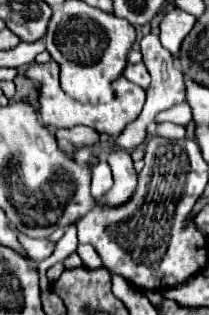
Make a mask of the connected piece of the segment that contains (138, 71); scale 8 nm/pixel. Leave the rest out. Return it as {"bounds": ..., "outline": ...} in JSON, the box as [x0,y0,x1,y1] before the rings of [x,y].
{"bounds":[123,63,149,89],"outline":[[[143,63],[127,65],[127,67],[123,69],[123,77],[127,77],[127,79],[129,79],[131,83],[135,83],[135,85],[141,85],[143,89],[149,87],[149,73],[147,73],[147,69],[145,69]]]}

